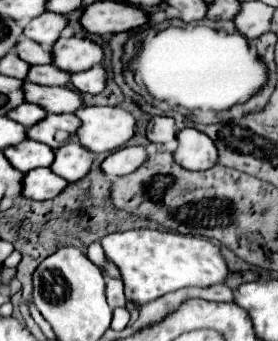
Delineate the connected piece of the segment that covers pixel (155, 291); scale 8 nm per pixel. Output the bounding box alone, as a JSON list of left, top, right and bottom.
[100,228,228,304]

